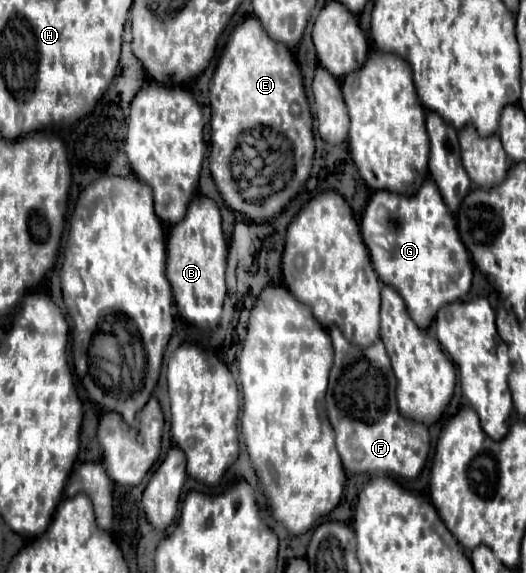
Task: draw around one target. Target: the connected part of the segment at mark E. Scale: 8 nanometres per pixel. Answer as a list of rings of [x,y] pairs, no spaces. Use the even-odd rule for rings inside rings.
[[[247,17],[243,25],[233,29],[227,47],[221,53],[219,65],[213,73],[209,99],[211,99],[209,167],[215,187],[231,211],[241,213],[251,223],[269,221],[271,217],[281,213],[285,205],[299,193],[299,189],[309,179],[309,171],[313,163],[313,153],[315,153],[315,141],[311,133],[313,119],[311,119],[301,71],[289,49],[283,43],[273,41],[255,17]],[[255,127],[269,127],[271,131],[281,133],[283,135],[281,139],[289,137],[291,139],[289,147],[293,147],[293,175],[289,175],[289,179],[285,179],[283,183],[285,187],[289,185],[289,191],[285,191],[287,195],[273,195],[273,199],[267,197],[263,205],[253,205],[241,197],[231,167],[233,165],[231,155],[239,145],[239,135]]]

